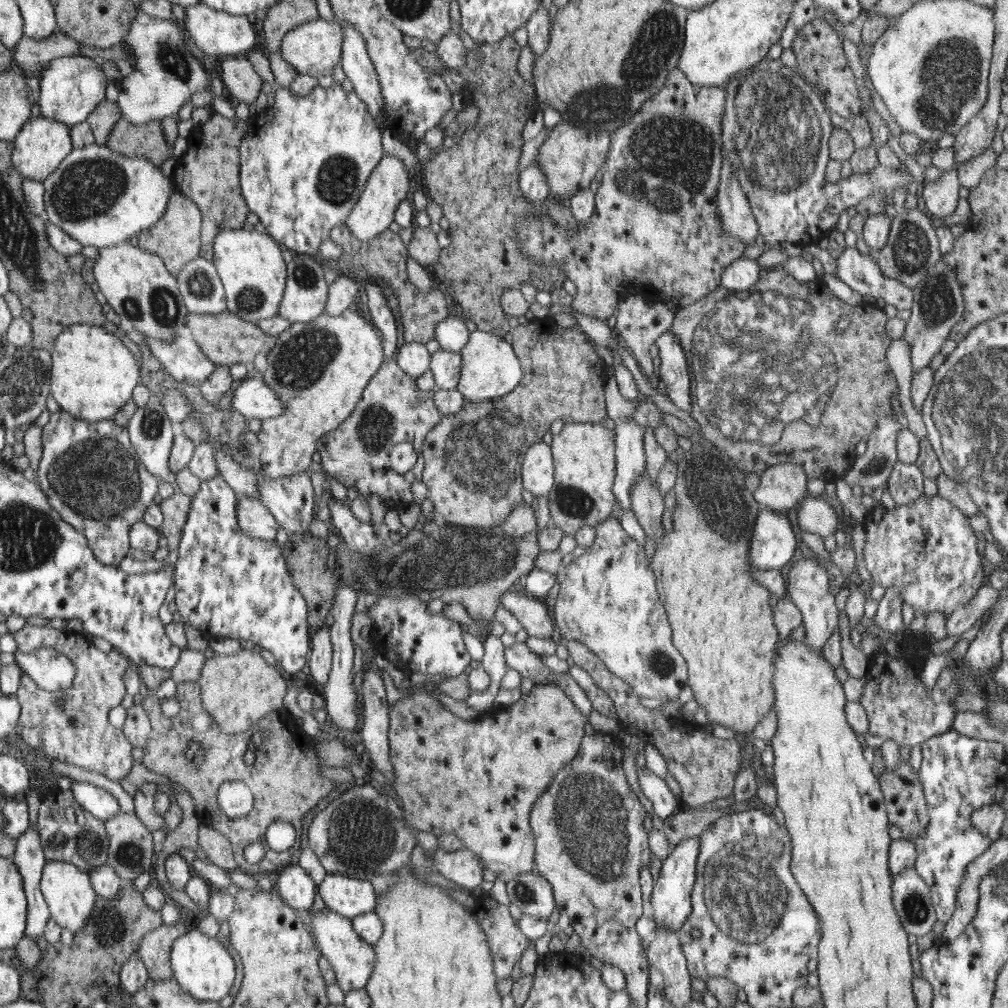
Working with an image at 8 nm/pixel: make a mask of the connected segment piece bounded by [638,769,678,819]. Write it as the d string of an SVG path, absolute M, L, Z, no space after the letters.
M648 769L638 771L638 782L644 796L652 802L654 812L661 819L668 818L676 810L678 802L665 780L661 780Z

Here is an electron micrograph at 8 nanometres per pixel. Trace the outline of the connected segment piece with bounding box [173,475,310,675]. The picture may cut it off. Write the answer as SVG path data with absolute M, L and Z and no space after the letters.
M221 475L201 481L192 509L183 526L183 536L175 564L175 587L173 598L176 611L183 621L200 630L205 637L236 638L250 640L266 648L277 660L277 665L286 674L296 674L309 661L310 636L308 636L309 612L306 599L294 586L291 573L282 555L282 548L274 541L266 541L248 535L239 527L236 494L232 492Z

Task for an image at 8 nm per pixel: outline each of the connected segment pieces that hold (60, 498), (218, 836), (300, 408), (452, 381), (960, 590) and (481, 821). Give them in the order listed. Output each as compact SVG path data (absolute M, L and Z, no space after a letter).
M62 409L52 413L49 419L42 429L43 453L37 471L40 486L51 500L51 506L77 531L86 535L95 557L105 565L118 567L130 547L131 526L142 522L143 514L152 506L158 492L157 476L139 459L134 444L130 444L126 427L116 425L112 419L88 422L78 420Z
M200 825L198 845L207 855L207 858L216 866L226 870L238 868L232 850L232 843L212 826Z
M350 309L338 316L324 312L314 321L291 323L276 339L275 348L266 355L266 370L260 374L285 402L283 413L263 420L257 434L262 448L259 470L269 478L310 472L316 442L351 416L384 360L378 332L360 316L360 311Z
M438 350L431 355L432 371L437 390L456 389L462 376L463 358L460 353Z
M938 494L932 498L922 495L914 504L897 506L894 510L888 510L883 505L874 507L867 511L861 523L864 525L866 536L862 558L874 584L882 585L885 589L894 587L900 593L903 602L907 602L924 616L939 612L947 617L957 608L969 604L984 584L982 556L978 554L978 543L982 538L972 529L971 525L974 522L957 506Z
M538 684L532 687L528 695L521 696L518 702L510 704L508 707L493 706L491 711L484 713L476 722L466 722L462 718L456 718L455 714L449 709L444 708L444 698L439 694L428 694L424 690L414 690L412 696L398 700L396 704L391 706L389 714L389 730L388 730L388 747L390 751L390 762L392 762L392 770L394 770L394 781L392 786L388 787L399 806L403 809L406 822L412 829L426 832L434 832L436 836L444 834L454 834L463 842L463 846L470 848L475 852L477 857L485 868L489 868L503 882L511 880L520 873L532 871L534 868L534 855L537 844L534 843L534 835L529 823L529 816L532 805L538 797L548 790L550 783L555 781L555 777L560 770L571 763L578 755L580 746L582 746L582 722L584 726L588 724L588 718L576 708L574 700L562 691L556 684Z

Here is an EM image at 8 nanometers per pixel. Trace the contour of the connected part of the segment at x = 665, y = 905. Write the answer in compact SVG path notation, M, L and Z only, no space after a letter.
M700 836L692 839L685 839L674 848L666 859L662 861L660 876L653 884L650 903L654 910L654 918L658 929L660 926L669 928L669 930L679 931L682 925L686 922L692 910L690 903L690 895L692 886L697 877L697 864L699 860L699 850L701 848Z

